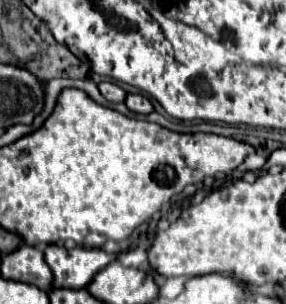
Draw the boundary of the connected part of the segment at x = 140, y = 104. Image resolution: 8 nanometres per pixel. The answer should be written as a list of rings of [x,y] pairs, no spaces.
[[[129,94],[125,98],[125,104],[127,104],[127,108],[131,112],[137,112],[137,114],[151,114],[153,112],[151,102],[145,96],[141,96],[141,94]]]

